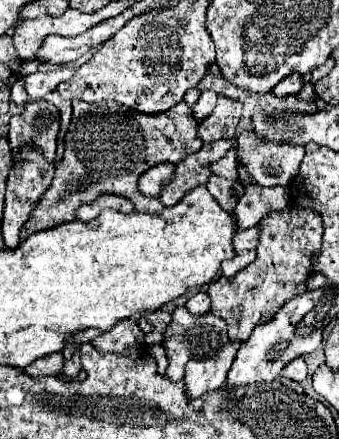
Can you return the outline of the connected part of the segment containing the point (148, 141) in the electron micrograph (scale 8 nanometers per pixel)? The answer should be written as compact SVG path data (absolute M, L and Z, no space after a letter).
M72 100L72 108L74 112L66 134L64 158L56 166L52 186L34 206L34 214L30 214L26 226L22 226L20 240L26 240L38 230L48 230L74 220L74 210L80 204L88 204L104 192L130 198L138 212L160 212L164 206L158 198L148 198L138 192L136 182L140 174L160 162L182 162L186 154L202 148L202 140L196 136L198 122L192 116L192 108L184 100L178 102L178 106L158 114L142 114L112 100L96 104Z

